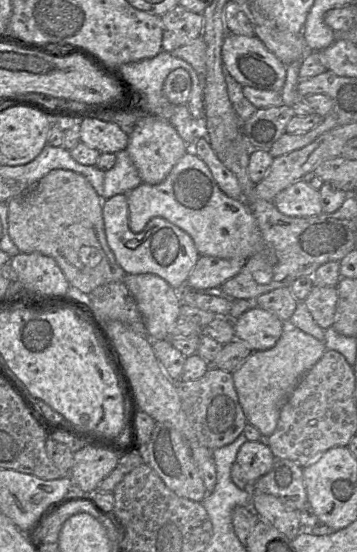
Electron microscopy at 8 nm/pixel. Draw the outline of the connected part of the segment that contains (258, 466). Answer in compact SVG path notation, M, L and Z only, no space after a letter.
M246 441L239 448L236 463L250 489L259 478L272 469L274 456L267 445L263 445L259 441Z

